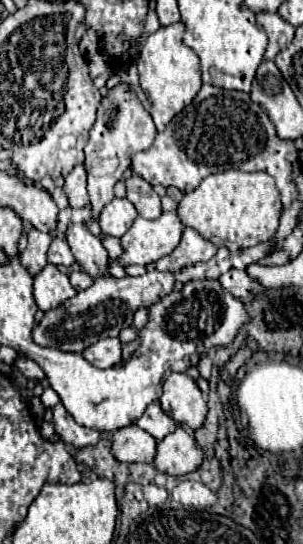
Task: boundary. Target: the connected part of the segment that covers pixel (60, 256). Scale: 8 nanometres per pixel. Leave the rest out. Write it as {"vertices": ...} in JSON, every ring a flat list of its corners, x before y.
{"vertices":[[56,237,48,249,48,263,54,263,54,265,64,265,64,267,70,267,74,263,74,257,72,257,72,251,68,247,68,241,64,237]]}

